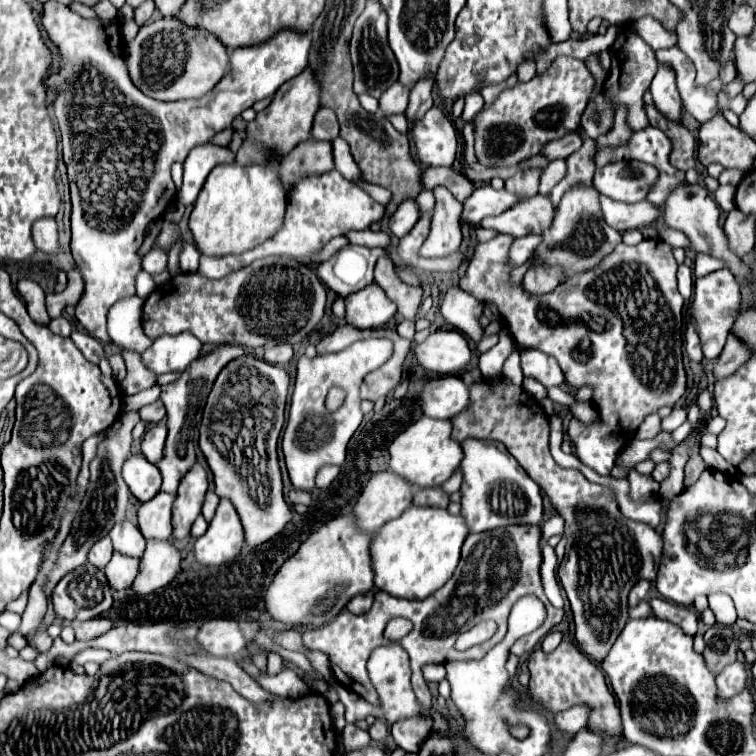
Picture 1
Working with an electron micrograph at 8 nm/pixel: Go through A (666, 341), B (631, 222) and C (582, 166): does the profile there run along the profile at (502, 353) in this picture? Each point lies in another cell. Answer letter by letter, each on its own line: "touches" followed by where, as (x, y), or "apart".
A: touches (511, 335)
B: apart
C: apart

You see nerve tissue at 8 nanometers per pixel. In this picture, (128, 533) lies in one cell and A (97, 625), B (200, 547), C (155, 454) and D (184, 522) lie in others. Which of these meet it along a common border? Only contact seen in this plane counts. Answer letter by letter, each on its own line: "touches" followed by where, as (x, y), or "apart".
A: apart
B: apart
C: apart
D: apart

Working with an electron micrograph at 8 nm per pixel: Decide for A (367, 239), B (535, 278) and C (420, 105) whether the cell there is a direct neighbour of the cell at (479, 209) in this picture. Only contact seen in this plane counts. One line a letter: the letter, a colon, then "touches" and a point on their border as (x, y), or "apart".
A: apart
B: apart
C: apart

